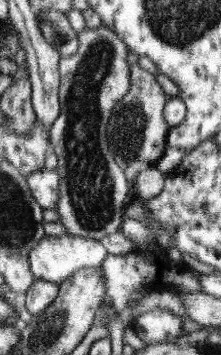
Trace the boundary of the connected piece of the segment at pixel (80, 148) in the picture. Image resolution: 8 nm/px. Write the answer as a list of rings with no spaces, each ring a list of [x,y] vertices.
[[[101,25],[90,29],[85,27],[78,35],[81,48],[72,57],[60,59],[59,116],[51,125],[51,144],[58,158],[56,170],[61,175],[60,201],[57,211],[61,215],[60,223],[66,226],[69,235],[101,240],[107,234],[117,233],[121,228],[121,212],[127,198],[127,180],[125,171],[118,165],[111,152],[107,127],[110,124],[111,111],[131,90],[130,65],[127,61],[129,46],[119,38],[111,28]]]

